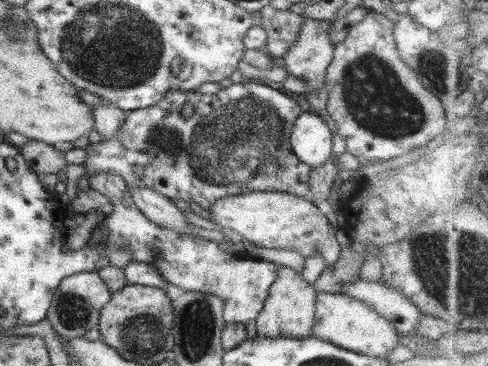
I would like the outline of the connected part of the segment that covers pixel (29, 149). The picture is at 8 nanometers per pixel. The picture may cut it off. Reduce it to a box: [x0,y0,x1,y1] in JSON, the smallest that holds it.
[17,140,65,173]

